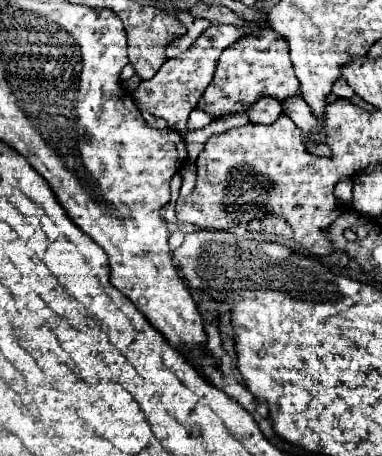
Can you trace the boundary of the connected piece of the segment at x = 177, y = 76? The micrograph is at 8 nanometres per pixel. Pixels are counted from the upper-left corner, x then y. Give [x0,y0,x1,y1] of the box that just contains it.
[132,22,262,136]

